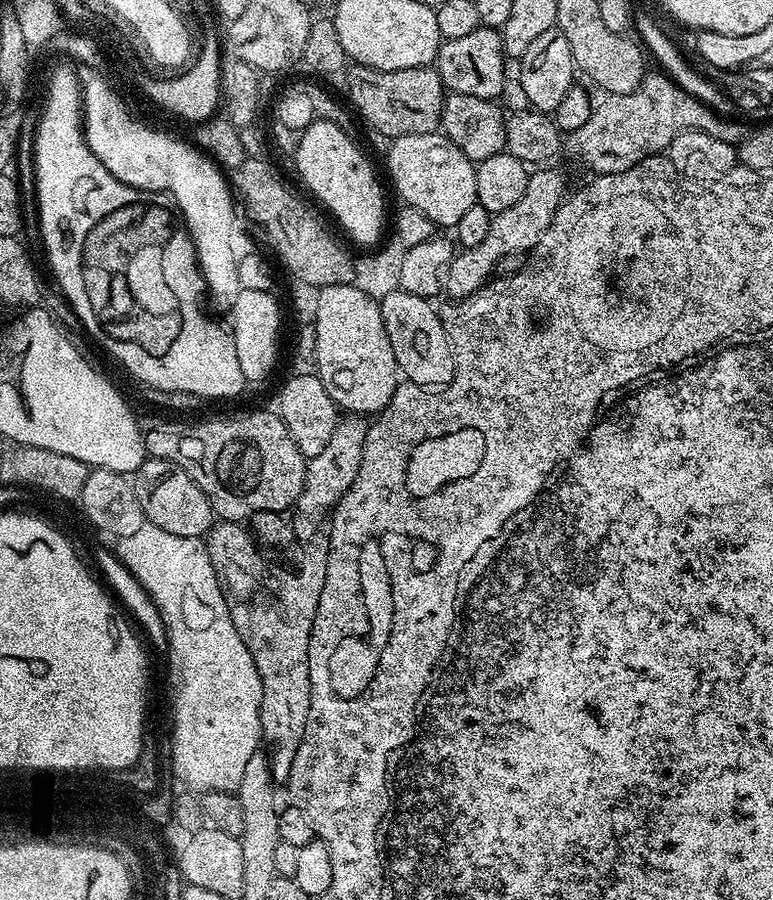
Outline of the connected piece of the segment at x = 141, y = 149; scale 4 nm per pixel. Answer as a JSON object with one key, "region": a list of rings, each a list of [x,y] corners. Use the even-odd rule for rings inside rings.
{"region":[[[84,72],[80,81],[85,142],[114,178],[144,192],[159,192],[171,197],[188,225],[210,304],[212,300],[214,307],[229,310],[241,289],[239,267],[242,258],[254,251],[254,244],[240,221],[241,213],[233,189],[230,184],[228,189],[224,181],[225,173],[191,143],[183,144],[148,124],[139,124],[128,113],[126,104],[116,104],[116,100],[112,100],[112,92],[104,88],[104,80],[96,76],[97,72]]]}

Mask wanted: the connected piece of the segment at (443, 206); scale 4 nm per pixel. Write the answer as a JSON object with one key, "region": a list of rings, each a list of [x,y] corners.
{"region":[[[439,131],[430,134],[406,134],[395,137],[388,148],[388,176],[410,208],[422,210],[433,225],[448,230],[465,216],[476,202],[476,164],[462,149]]]}

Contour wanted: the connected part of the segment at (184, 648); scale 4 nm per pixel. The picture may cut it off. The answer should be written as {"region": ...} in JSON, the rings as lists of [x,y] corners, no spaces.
{"region":[[[145,522],[145,524],[129,536],[121,536],[115,541],[114,551],[118,559],[130,570],[130,574],[138,581],[147,592],[152,604],[164,623],[166,630],[166,647],[168,647],[168,668],[172,671],[172,680],[176,683],[176,693],[172,696],[172,768],[176,771],[178,779],[189,789],[197,793],[206,792],[235,792],[236,787],[242,782],[242,773],[250,754],[258,751],[262,744],[260,735],[260,707],[262,706],[262,678],[258,678],[258,666],[254,666],[254,658],[250,658],[250,650],[246,650],[246,642],[238,634],[232,621],[229,599],[226,589],[220,583],[220,575],[214,570],[214,562],[210,562],[208,545],[199,536],[183,536],[170,534],[161,530],[159,526]]]}

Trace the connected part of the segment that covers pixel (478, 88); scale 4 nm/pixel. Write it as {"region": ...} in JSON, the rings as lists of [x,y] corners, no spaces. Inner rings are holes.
{"region":[[[483,26],[470,30],[462,38],[443,41],[436,55],[434,67],[449,93],[470,94],[470,98],[496,100],[503,97],[504,82],[504,37],[497,29]]]}

